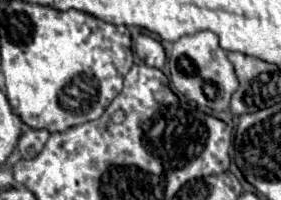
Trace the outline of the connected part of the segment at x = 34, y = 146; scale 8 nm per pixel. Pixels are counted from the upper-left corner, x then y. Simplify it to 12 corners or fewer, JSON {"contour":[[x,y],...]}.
{"contour":[[29,129],[19,137],[23,159],[41,153],[49,131]]}

